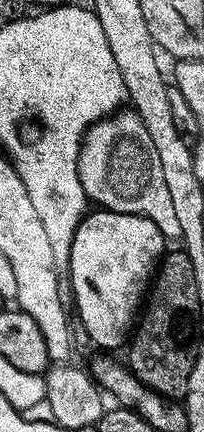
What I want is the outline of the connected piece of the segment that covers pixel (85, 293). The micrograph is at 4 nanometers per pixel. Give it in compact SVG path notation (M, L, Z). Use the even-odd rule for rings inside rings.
M103 209L93 212L85 214L76 227L66 272L72 278L72 299L85 333L100 347L123 348L150 280L165 254L166 238L145 215L123 215Z

